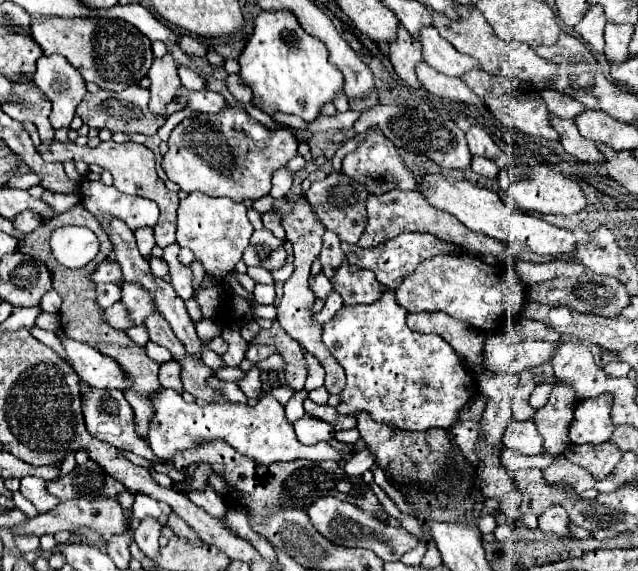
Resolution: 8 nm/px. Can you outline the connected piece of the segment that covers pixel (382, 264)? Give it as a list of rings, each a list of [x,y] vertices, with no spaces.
[[[409,232],[409,234],[399,234],[397,238],[391,238],[391,240],[379,244],[375,248],[369,248],[369,250],[367,248],[359,248],[357,244],[341,242],[341,250],[345,252],[345,258],[349,260],[349,264],[355,264],[355,266],[359,266],[363,270],[371,270],[381,284],[385,284],[389,288],[397,288],[401,284],[401,280],[405,276],[409,276],[423,258],[439,256],[439,254],[455,254],[455,252],[459,252],[459,246],[443,242],[443,240],[437,240],[431,234]]]

